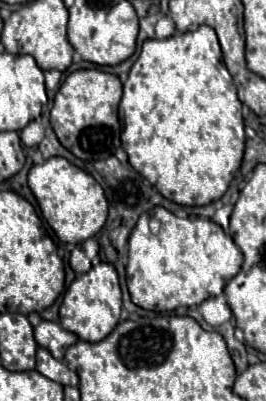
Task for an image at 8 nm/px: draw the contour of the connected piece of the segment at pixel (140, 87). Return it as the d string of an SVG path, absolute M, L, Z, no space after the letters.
M199 26L193 32L179 32L165 40L147 40L123 84L119 120L123 126L121 142L129 156L129 164L167 200L181 206L205 206L219 200L241 166L245 152L245 126L237 88L223 64L215 30Z

